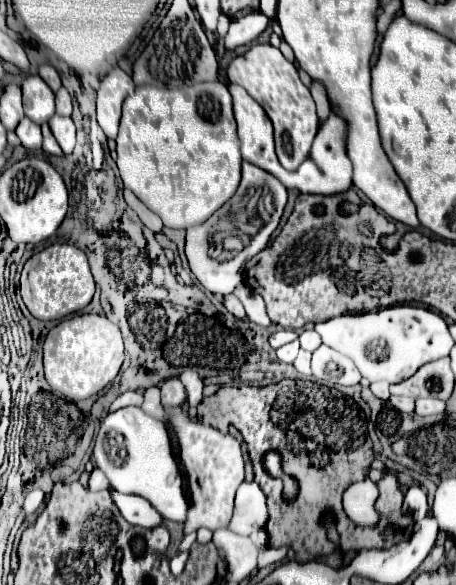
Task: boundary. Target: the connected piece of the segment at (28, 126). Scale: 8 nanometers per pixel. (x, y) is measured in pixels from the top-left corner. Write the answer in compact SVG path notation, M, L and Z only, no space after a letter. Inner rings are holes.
M22 118L18 128L16 128L16 134L22 142L24 148L28 150L38 150L42 148L42 134L40 134L40 126L36 122L32 122L30 118Z

